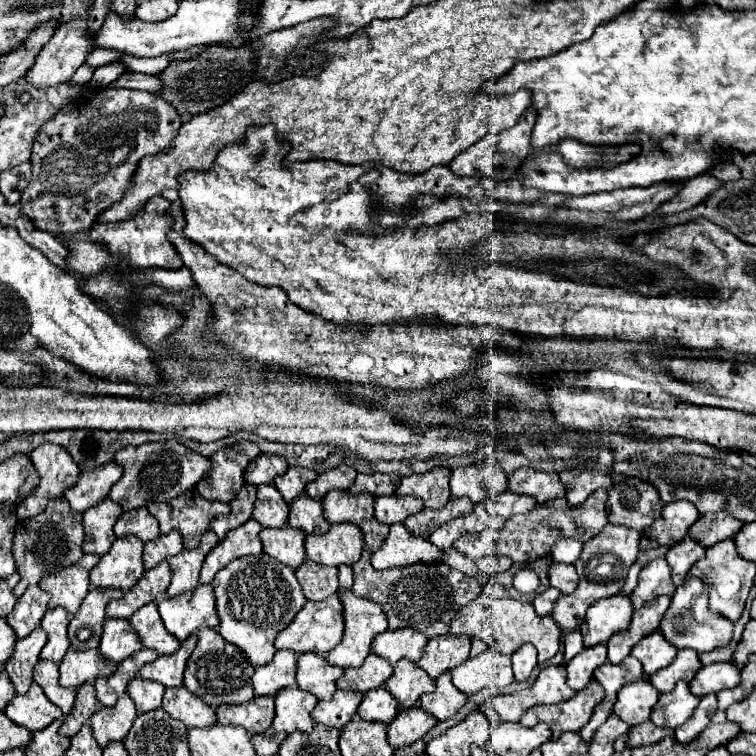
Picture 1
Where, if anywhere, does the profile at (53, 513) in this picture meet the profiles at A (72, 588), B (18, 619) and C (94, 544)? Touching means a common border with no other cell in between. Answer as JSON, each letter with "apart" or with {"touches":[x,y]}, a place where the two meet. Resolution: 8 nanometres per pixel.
{"A":{"touches":[60,568]},"B":{"touches":[26,588]},"C":{"touches":[83,534]}}

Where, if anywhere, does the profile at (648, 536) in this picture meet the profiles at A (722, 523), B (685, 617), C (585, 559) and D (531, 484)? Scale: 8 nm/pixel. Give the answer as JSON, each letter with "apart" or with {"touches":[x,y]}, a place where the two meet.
{"A":{"touches":[693,524]},"B":"apart","C":{"touches":[639,541]},"D":"apart"}

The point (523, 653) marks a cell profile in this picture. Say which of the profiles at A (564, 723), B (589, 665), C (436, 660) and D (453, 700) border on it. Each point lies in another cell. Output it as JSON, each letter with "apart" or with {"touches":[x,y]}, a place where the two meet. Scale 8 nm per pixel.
{"A":"apart","B":"apart","C":"apart","D":"apart"}

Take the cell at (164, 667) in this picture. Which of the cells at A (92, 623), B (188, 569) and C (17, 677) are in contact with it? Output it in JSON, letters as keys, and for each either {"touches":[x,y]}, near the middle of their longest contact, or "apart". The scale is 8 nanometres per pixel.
{"A":"apart","B":"apart","C":"apart"}

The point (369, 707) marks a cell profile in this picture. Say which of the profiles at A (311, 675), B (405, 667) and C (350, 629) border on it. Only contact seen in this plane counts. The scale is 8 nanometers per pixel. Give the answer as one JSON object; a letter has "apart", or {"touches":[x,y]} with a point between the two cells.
{"A":"apart","B":{"touches":[392,695]},"C":"apart"}

